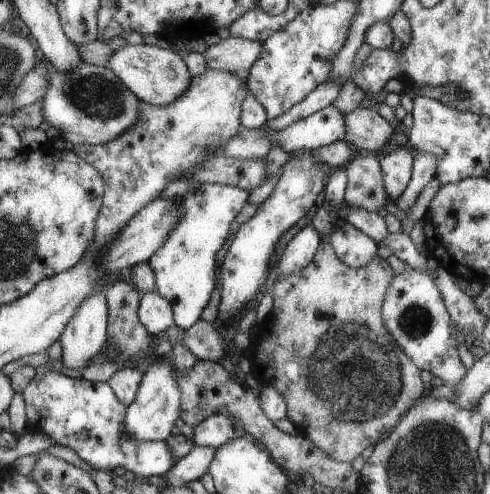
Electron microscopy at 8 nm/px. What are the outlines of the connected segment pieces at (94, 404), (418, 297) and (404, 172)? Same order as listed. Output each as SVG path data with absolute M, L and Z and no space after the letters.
M45 365L34 366L35 374L29 384L22 390L24 400L24 410L26 414L26 426L29 432L40 432L50 436L54 444L70 448L93 469L111 471L113 468L123 468L129 470L134 476L149 478L149 476L162 476L176 459L172 457L172 452L167 448L165 441L138 441L129 438L127 434L121 434L117 438L117 430L121 430L121 410L125 410L125 405L118 399L115 392L111 392L112 387L107 382L91 382L83 378L74 379L48 370Z
M432 252L426 260L425 271L406 265L404 272L395 275L392 284L388 286L380 313L387 330L416 366L430 372L435 382L453 388L464 377L466 370L457 358L456 324L452 321L443 296L435 284L433 272L438 264Z
M399 144L395 152L385 154L380 160L382 181L387 198L394 204L397 197L406 189L412 173L412 156Z

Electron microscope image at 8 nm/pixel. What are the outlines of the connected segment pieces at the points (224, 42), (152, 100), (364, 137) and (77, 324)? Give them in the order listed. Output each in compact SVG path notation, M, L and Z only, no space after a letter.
M224 34L217 44L206 47L201 53L207 69L236 73L240 70L247 72L261 52L260 42Z
M131 45L119 47L109 57L107 68L117 75L117 78L124 82L130 91L138 98L152 105L168 105L174 99L188 89L189 81L192 80L192 73L189 72L184 59L177 52L171 49L160 49L155 45Z
M359 106L345 113L343 118L345 134L342 139L353 144L358 152L379 152L391 134L399 135L397 125L385 121L377 110Z
M105 287L99 292L93 292L89 298L80 302L73 318L65 325L64 332L60 334L55 346L54 354L62 358L63 366L81 370L97 354L97 351L106 342L107 301Z

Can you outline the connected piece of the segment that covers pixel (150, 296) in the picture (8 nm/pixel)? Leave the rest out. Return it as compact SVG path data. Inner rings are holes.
M153 289L141 293L136 313L151 336L163 333L174 324L171 305Z

